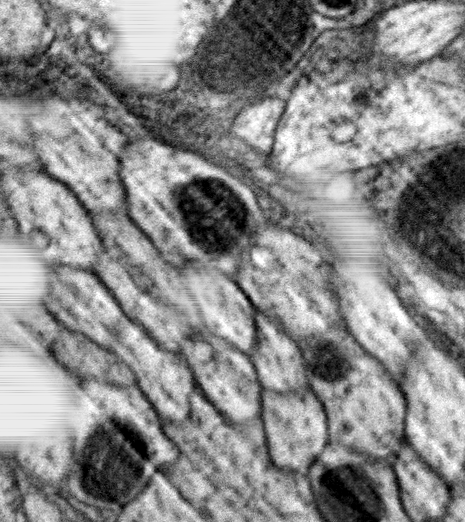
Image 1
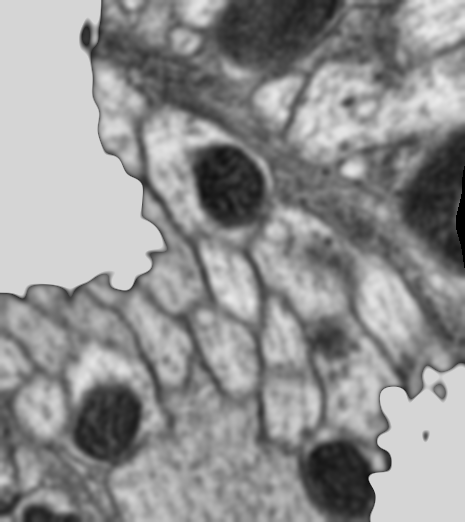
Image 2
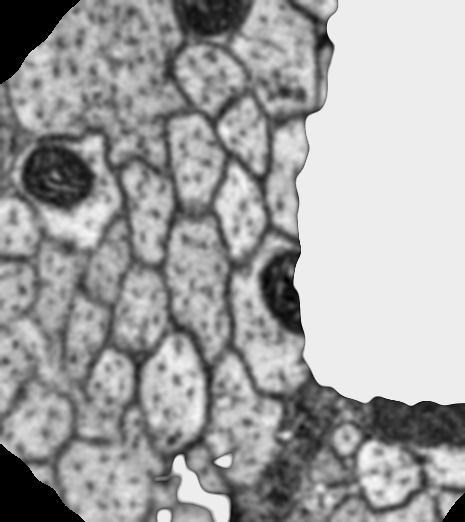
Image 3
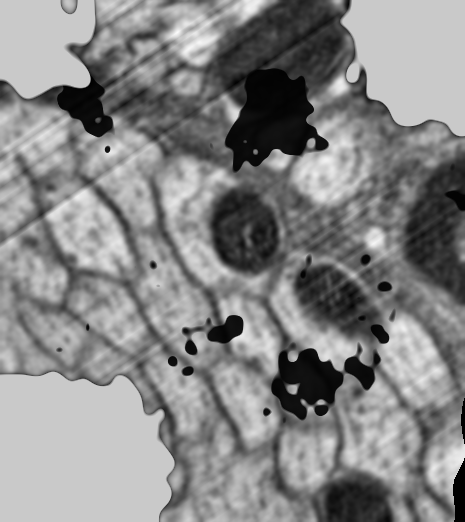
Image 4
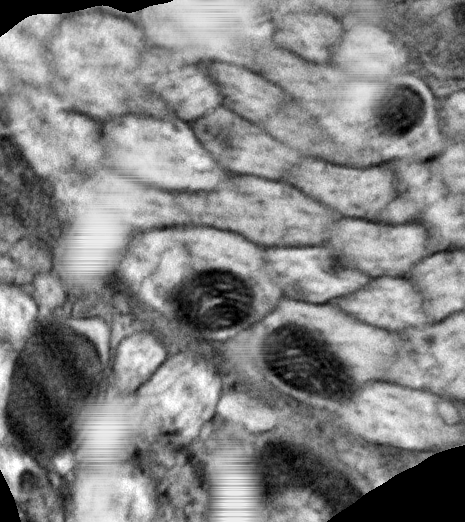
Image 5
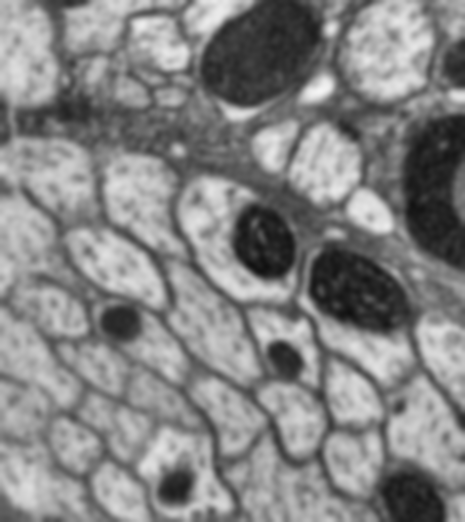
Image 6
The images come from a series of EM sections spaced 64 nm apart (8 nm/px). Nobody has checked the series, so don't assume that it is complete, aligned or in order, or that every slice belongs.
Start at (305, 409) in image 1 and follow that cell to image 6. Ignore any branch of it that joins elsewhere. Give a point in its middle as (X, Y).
(354, 463)

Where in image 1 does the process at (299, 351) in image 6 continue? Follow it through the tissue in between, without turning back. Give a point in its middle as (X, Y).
(222, 306)

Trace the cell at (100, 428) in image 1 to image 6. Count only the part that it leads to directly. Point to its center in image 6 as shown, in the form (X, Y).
(179, 469)

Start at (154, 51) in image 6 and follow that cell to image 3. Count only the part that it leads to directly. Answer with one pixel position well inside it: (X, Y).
(389, 475)

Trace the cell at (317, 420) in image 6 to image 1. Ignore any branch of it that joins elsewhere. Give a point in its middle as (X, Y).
(226, 374)

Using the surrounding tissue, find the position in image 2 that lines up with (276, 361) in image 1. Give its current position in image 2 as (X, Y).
(278, 332)

